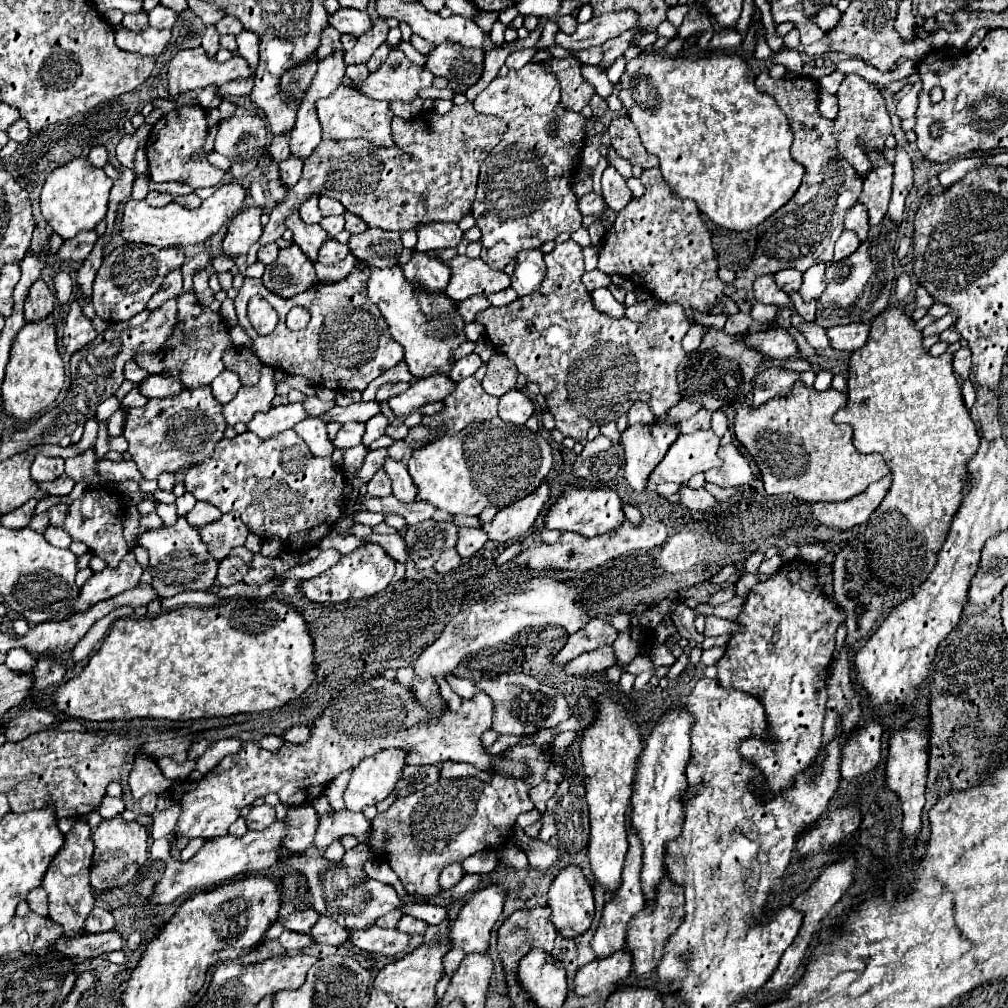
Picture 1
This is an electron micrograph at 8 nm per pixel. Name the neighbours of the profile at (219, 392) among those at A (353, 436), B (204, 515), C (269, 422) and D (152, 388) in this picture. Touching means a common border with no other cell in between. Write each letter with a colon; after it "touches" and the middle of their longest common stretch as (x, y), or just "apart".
A: apart
B: apart
C: apart
D: apart

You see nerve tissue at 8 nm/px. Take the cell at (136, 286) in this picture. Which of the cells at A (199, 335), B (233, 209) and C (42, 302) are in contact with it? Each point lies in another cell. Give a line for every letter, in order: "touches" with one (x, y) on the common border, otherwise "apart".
A: apart
B: touches (155, 245)
C: apart

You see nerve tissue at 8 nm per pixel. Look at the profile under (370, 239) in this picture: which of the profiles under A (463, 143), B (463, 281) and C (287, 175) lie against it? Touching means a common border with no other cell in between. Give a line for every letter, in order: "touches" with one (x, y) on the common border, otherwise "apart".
A: touches (384, 229)
B: apart
C: apart

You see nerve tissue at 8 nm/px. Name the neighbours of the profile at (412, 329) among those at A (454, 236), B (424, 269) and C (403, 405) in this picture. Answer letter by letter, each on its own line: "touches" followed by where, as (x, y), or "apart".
A: apart
B: touches (418, 286)
C: touches (432, 375)

